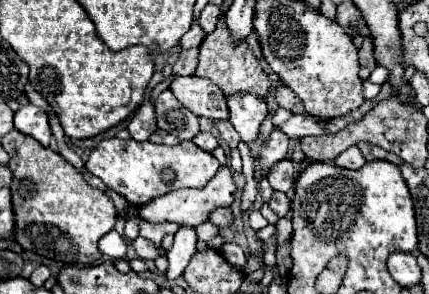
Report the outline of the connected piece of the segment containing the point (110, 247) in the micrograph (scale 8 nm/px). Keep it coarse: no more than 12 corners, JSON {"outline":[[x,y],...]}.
{"outline":[[110,231],[100,239],[98,249],[112,259],[126,257],[124,237]]}

